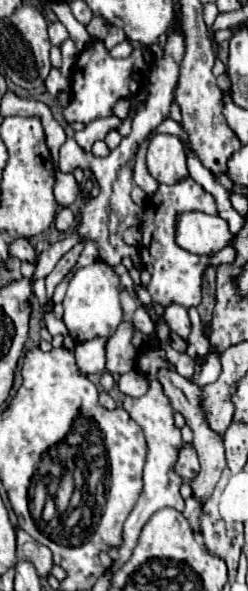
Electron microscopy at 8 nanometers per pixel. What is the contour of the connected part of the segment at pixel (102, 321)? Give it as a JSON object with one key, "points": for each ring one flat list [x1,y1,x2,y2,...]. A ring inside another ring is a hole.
{"points":[[102,260,80,268,70,280,68,292,64,296,64,324,74,342,86,342,96,336,110,338,118,324,122,322,122,306,118,298,118,274]]}

